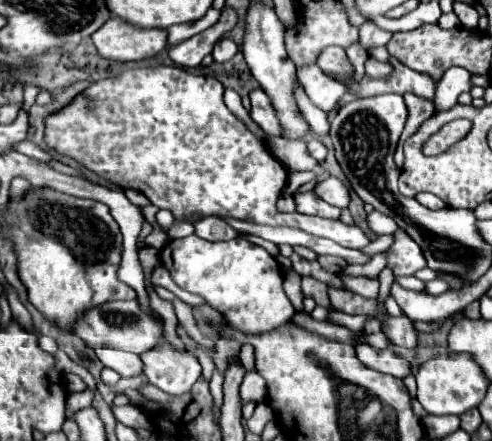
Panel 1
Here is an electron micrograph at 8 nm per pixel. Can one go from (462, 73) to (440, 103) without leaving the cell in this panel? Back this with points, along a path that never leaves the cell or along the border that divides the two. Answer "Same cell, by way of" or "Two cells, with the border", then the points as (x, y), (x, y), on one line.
Same cell, by way of (442, 101)

